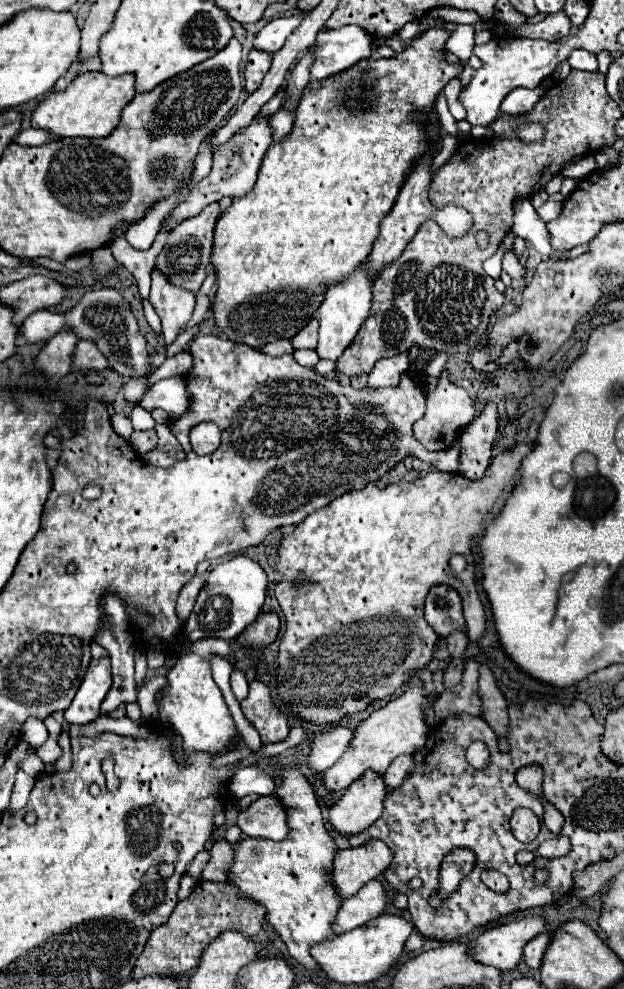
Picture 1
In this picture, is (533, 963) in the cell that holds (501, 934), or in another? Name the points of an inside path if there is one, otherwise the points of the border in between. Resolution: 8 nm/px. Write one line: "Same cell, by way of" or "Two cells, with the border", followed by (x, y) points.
Two cells, with the border (522, 961), (523, 950), (526, 946), (526, 943), (528, 943), (530, 939), (533, 939), (534, 937), (537, 937), (540, 933), (544, 932)

